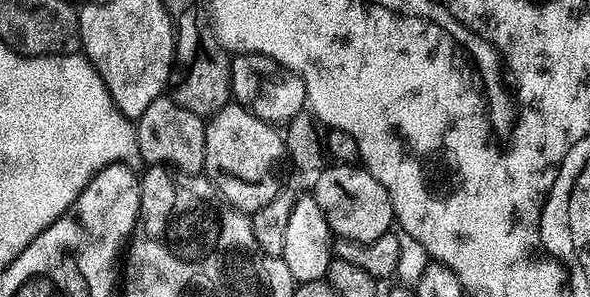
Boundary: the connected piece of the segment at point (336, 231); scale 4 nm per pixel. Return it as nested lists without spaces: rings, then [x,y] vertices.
[[[337,164],[325,167],[315,177],[316,185],[310,188],[318,206],[330,226],[333,237],[354,242],[374,242],[393,227],[394,217],[390,194],[378,178],[371,176],[367,168],[356,164]]]

